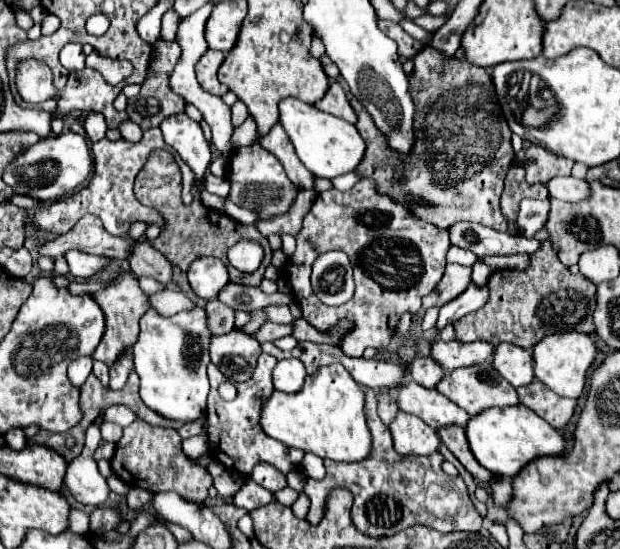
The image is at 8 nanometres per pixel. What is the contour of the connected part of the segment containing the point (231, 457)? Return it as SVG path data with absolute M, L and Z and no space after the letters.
M262 352L257 360L254 376L246 384L236 384L238 394L232 402L222 400L218 394L218 386L226 382L222 372L210 364L208 366L208 380L210 380L210 394L208 394L208 408L206 408L206 422L208 422L208 438L210 438L210 456L218 460L224 468L238 472L242 476L250 476L254 466L260 462L266 462L280 470L282 474L288 474L290 470L296 470L302 464L304 452L296 448L288 448L286 444L266 436L266 432L260 426L260 406L272 396L272 370L276 366L276 358Z

